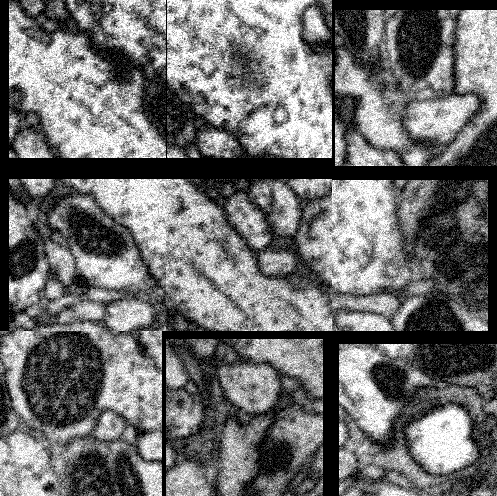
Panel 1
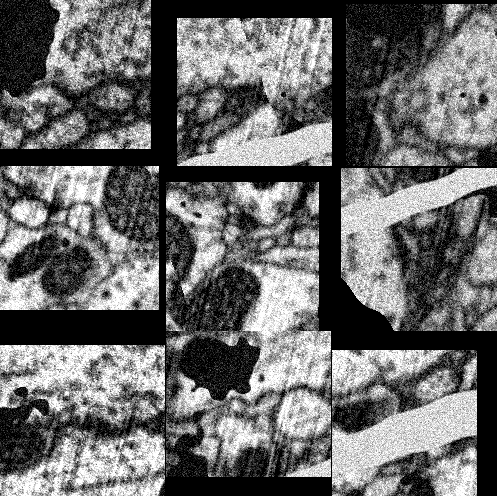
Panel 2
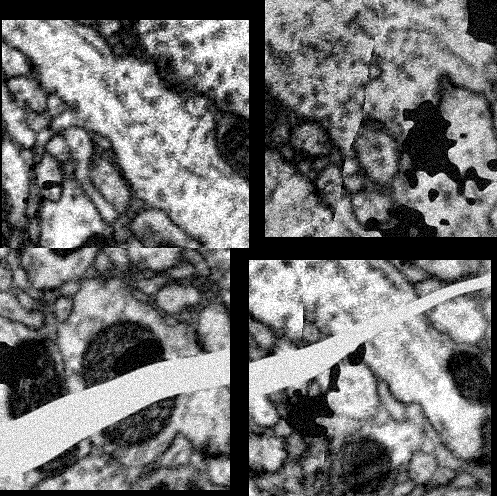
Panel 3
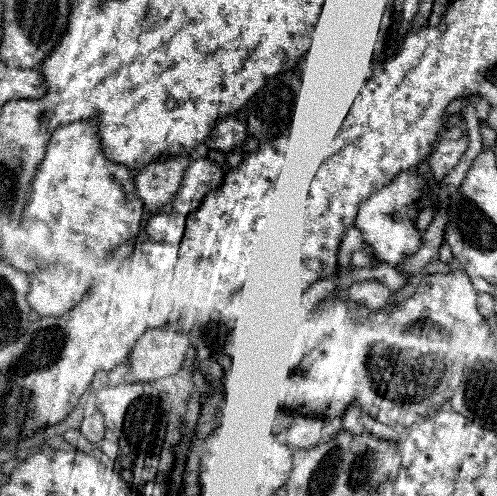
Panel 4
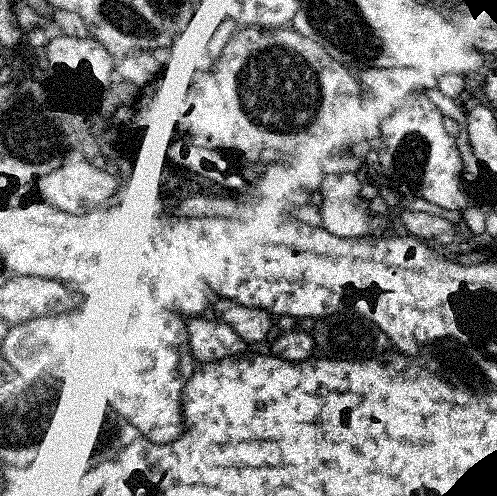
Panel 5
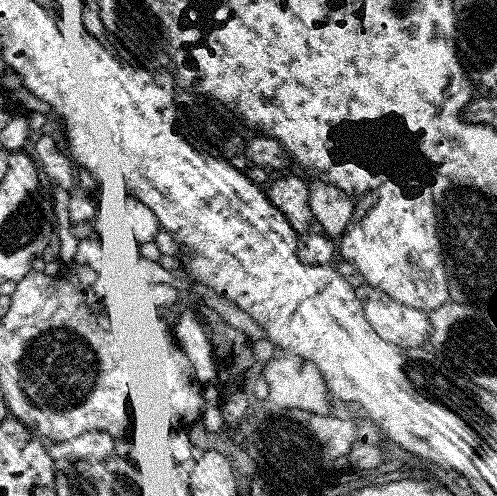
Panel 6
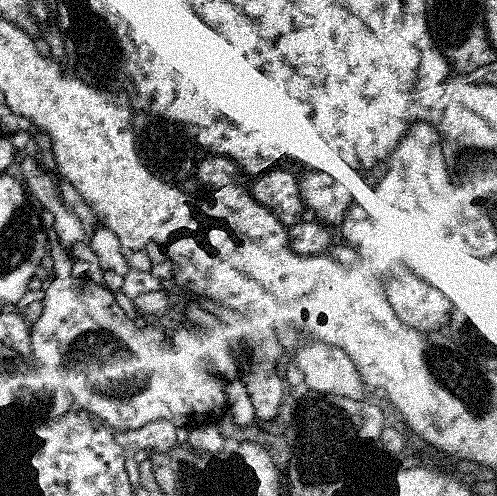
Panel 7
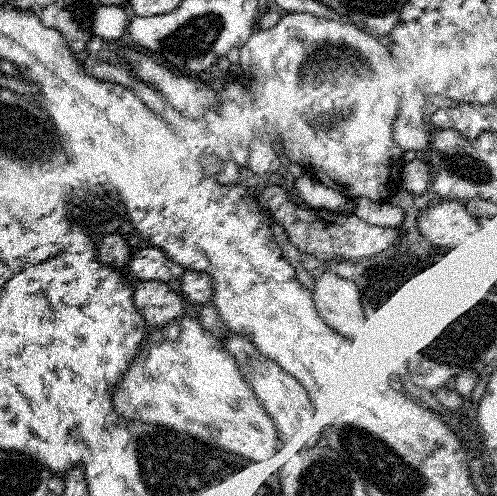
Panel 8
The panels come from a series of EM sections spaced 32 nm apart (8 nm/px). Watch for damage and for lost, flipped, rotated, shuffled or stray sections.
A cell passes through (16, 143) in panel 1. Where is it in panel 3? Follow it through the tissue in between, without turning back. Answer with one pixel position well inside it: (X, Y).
(108, 180)

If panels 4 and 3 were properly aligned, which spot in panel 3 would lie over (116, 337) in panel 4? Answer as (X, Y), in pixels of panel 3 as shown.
(396, 368)

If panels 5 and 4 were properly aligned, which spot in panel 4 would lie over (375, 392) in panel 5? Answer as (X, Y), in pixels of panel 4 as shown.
(260, 47)

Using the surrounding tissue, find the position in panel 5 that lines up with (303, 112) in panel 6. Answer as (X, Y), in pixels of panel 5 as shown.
(287, 400)

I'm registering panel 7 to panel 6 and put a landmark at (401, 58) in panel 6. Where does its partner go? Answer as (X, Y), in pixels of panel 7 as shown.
(375, 35)

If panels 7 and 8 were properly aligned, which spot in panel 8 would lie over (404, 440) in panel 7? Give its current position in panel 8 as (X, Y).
(448, 409)

